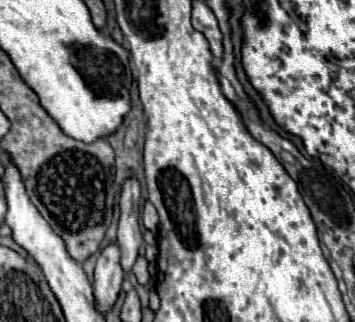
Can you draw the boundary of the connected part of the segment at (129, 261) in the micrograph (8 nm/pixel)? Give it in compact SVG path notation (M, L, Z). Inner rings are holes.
M130 178L124 182L120 196L120 222L118 222L118 242L122 250L122 268L124 274L132 272L132 266L138 258L138 250L142 246L142 232L138 222L138 202L140 202L140 186L138 180Z

